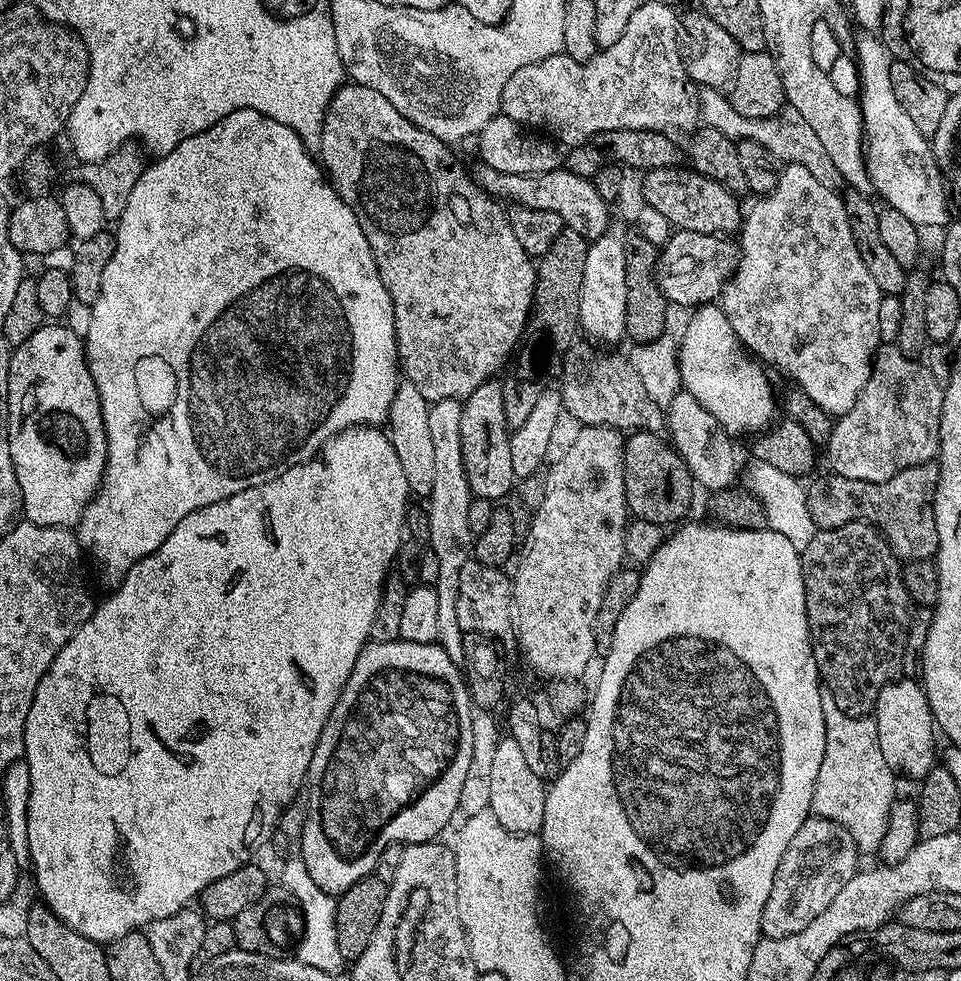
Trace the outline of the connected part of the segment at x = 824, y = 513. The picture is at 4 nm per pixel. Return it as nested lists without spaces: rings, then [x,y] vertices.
[[[922,463],[899,471],[886,482],[863,482],[829,473],[807,487],[807,506],[817,529],[836,529],[850,521],[864,520],[875,525],[901,562],[935,557],[938,546],[933,499],[936,496],[940,468],[937,463]]]

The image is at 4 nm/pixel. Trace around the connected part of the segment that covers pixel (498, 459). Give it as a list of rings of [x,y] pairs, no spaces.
[[[493,378],[482,382],[474,394],[462,401],[462,462],[466,470],[466,482],[473,497],[500,502],[507,497],[517,479],[514,466],[510,466],[510,429],[502,410],[503,383]]]

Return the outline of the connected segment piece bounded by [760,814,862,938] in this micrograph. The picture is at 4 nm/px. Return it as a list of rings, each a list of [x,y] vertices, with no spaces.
[[[812,814],[806,822],[794,834],[790,846],[786,846],[786,854],[778,862],[778,870],[774,874],[774,886],[770,886],[770,898],[766,898],[766,906],[762,906],[762,918],[760,919],[760,931],[767,938],[786,938],[786,934],[798,934],[798,930],[806,930],[830,902],[834,902],[838,890],[850,882],[850,878],[858,871],[856,863],[862,859],[850,830],[830,822],[826,818]]]

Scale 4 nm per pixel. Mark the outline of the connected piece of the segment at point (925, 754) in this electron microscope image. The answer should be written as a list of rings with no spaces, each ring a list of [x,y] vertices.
[[[902,678],[895,684],[886,685],[879,692],[874,719],[878,726],[878,742],[888,766],[898,776],[914,780],[923,779],[935,765],[934,734],[935,717],[921,683],[912,678]]]

